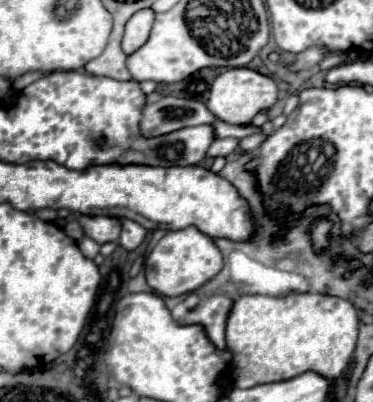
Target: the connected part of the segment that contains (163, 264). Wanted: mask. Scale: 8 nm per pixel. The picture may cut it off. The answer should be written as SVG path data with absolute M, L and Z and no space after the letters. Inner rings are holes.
M186 227L180 231L168 231L146 257L144 275L146 283L164 297L180 297L192 293L206 285L222 269L222 253L214 245L214 239L198 231L196 227Z

